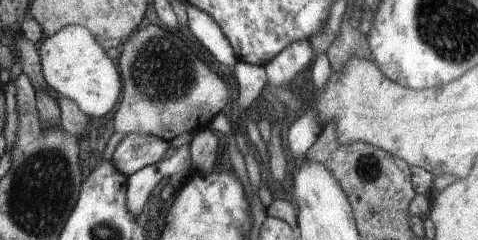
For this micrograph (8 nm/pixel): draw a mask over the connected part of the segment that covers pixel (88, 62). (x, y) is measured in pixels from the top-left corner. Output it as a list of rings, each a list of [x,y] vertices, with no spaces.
[[[65,25],[58,33],[48,36],[38,52],[47,84],[60,95],[73,99],[86,115],[104,117],[118,103],[122,91],[119,69],[85,27]]]

